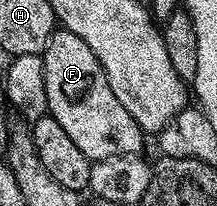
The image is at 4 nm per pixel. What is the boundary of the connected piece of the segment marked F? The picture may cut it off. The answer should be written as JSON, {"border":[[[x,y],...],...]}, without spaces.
{"border":[[[64,28],[54,29],[43,51],[43,72],[48,117],[59,120],[63,132],[75,140],[79,152],[83,152],[90,160],[142,153],[146,135],[127,109],[119,104],[95,53],[79,36]]]}

